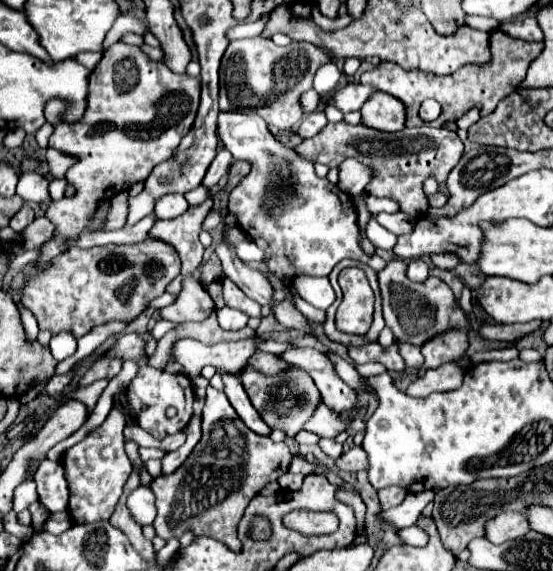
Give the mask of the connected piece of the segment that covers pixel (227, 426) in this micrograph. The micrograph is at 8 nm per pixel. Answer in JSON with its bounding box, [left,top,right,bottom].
[151,387,291,553]

